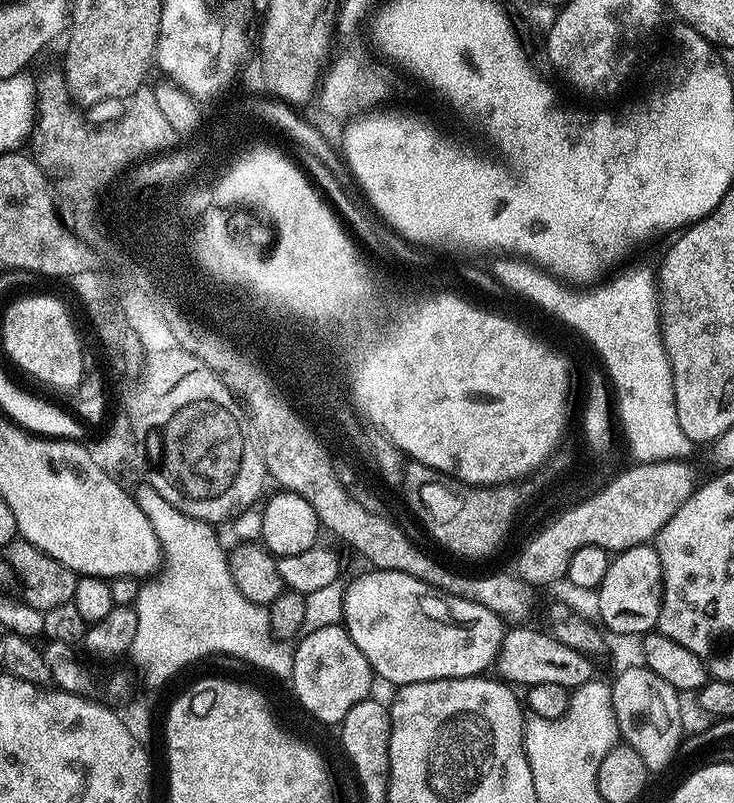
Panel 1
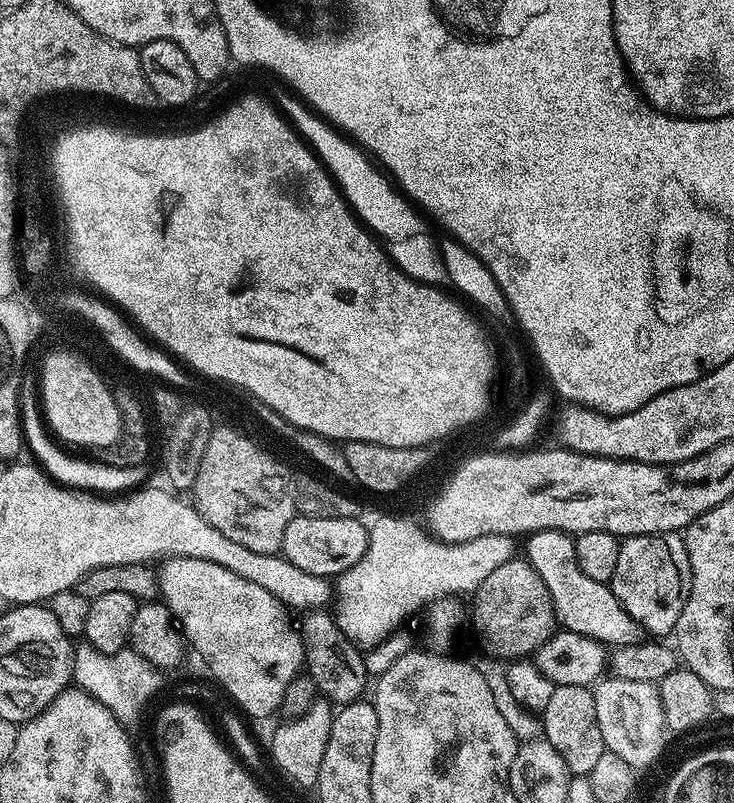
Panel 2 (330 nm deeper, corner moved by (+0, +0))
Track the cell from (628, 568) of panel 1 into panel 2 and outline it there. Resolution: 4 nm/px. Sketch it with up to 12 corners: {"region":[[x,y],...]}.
{"region":[[683,535],[620,540],[610,587],[649,637],[688,601]]}

